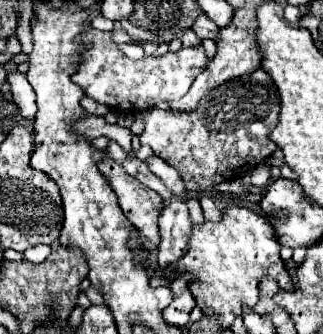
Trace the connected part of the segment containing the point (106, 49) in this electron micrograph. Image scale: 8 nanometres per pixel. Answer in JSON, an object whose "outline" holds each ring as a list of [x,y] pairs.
{"outline":[[[87,28],[75,38],[75,42],[81,46],[81,54],[77,72],[71,76],[71,80],[83,88],[85,96],[109,106],[115,112],[135,114],[153,108],[161,100],[181,98],[207,64],[203,44],[181,48],[179,52],[167,52],[165,56],[149,54],[139,60],[131,60],[119,50],[119,44],[113,42],[113,30],[103,32],[97,28]]]}

